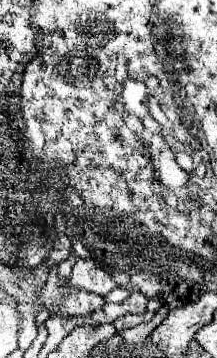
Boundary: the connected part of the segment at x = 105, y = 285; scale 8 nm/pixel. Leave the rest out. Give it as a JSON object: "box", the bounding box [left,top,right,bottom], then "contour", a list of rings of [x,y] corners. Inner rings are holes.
{"box":[68,258,129,295],"contour":[[[78,258],[73,266],[68,285],[74,289],[97,291],[99,295],[109,293],[113,287],[125,287],[129,283],[127,271],[105,271],[97,261],[92,258]]]}

